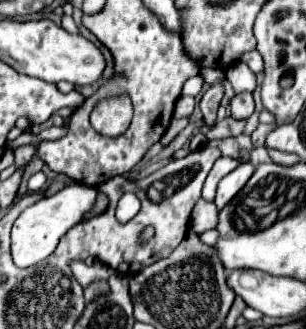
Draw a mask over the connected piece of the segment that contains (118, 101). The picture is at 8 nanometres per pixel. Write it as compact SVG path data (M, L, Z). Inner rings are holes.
M127 94L101 100L93 110L93 128L103 136L121 136L125 132L125 120L129 125L133 117L133 106Z

